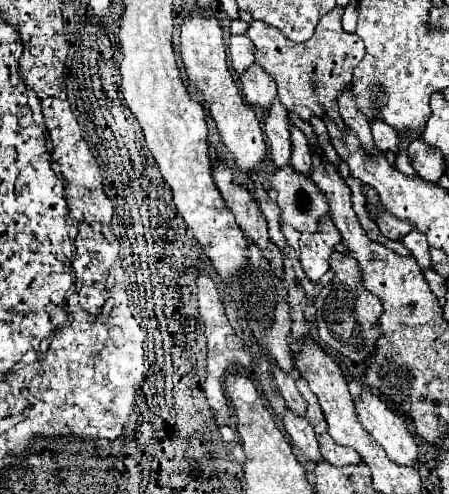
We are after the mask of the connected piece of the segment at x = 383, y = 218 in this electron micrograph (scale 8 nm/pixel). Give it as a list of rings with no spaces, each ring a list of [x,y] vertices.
[[[381,212],[379,218],[375,218],[377,226],[383,236],[390,240],[399,240],[399,236],[403,238],[407,232],[411,232],[411,224],[405,224],[403,220],[395,220],[395,216],[391,216],[389,212]]]

